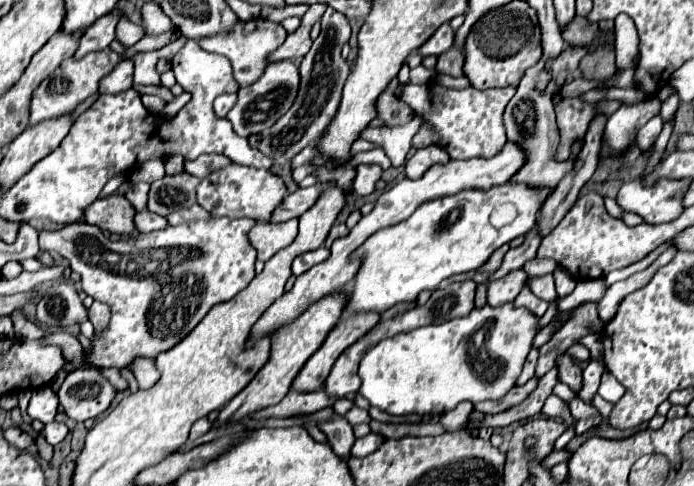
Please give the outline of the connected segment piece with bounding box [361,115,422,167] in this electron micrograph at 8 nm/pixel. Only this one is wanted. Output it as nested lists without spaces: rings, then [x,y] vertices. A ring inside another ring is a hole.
[[[414,115],[409,124],[395,127],[367,127],[361,132],[361,138],[382,147],[393,167],[405,164],[406,155],[411,147],[413,136],[421,125],[421,117]]]

